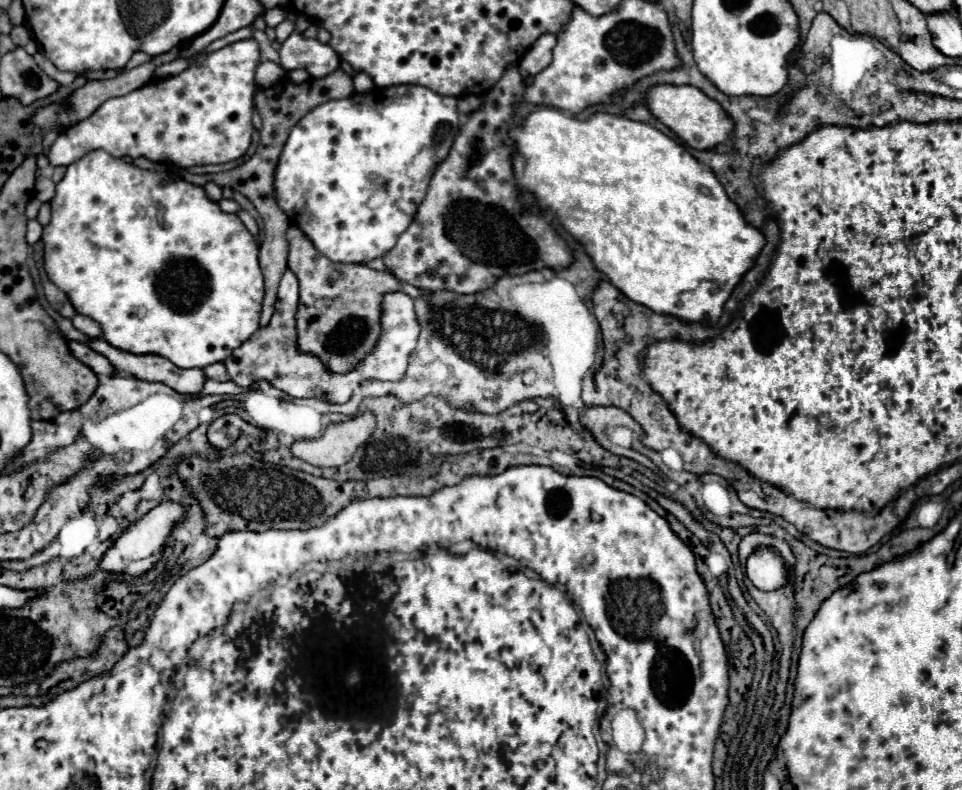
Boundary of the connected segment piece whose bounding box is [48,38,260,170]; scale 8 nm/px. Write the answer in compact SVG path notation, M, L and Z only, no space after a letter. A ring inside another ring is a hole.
M252 38L234 42L234 44L228 44L228 46L220 48L220 50L216 50L216 52L210 52L210 54L196 56L194 62L192 62L186 70L182 70L180 74L176 74L176 76L168 76L168 78L160 78L160 80L156 78L156 80L144 84L142 88L138 88L138 90L134 90L134 92L130 92L130 94L124 94L124 96L106 100L90 118L86 118L84 122L80 122L80 124L76 124L76 126L68 128L66 132L62 132L62 134L56 138L56 142L54 142L52 148L50 148L48 160L50 160L52 166L60 166L60 164L62 164L62 166L68 166L68 164L80 160L86 152L92 152L92 150L98 150L98 148L106 150L106 152L112 154L112 156L130 156L130 158L140 158L140 156L144 156L144 158L148 158L148 160L152 160L152 162L170 162L172 166L184 168L184 170L188 170L188 168L192 168L192 166L224 164L224 162L238 160L238 158L242 158L242 156L246 154L246 150L248 150L248 146L250 146L250 136L252 136L252 130L254 130L254 126L252 126L252 112L254 112L254 88L256 88L256 84L254 84L254 76L252 76L252 74L254 74L258 62L260 62L260 50L258 50L258 42L252 40Z

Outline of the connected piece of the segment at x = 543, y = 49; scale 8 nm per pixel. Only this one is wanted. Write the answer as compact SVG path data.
M544 34L540 36L528 52L520 58L520 74L526 76L536 76L542 72L550 62L552 62L552 48L556 46L556 34Z

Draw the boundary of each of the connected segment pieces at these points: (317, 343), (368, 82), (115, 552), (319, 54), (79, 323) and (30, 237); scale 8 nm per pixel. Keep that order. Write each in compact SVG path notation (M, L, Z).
M290 226L286 232L290 254L288 268L300 280L300 306L298 306L298 344L300 350L316 354L332 372L350 372L364 356L374 348L380 336L380 302L386 292L400 290L398 280L388 272L378 272L362 264L340 264L332 262L320 252L316 252L314 244L296 228Z
M358 72L354 76L354 88L356 88L356 92L368 92L368 90L374 88L374 82L372 82L372 78L368 74Z
M164 502L160 506L156 506L154 510L150 510L142 520L138 520L136 524L132 524L122 536L120 540L106 552L106 556L102 558L102 568L108 572L124 572L130 576L140 576L144 572L148 572L162 556L164 550L164 542L168 538L168 534L172 532L172 526L184 516L184 508L176 502Z
M294 30L280 48L280 64L284 70L302 68L312 78L320 78L340 68L340 56L332 46L304 38L298 30Z
M74 314L74 316L72 316L72 324L74 324L80 332L84 332L88 338L100 338L100 336L102 336L100 326L98 326L92 318L88 318L88 316Z
M30 220L30 222L28 222L28 234L26 234L28 244L36 244L36 242L40 240L40 236L42 236L42 226L40 226L40 222L38 222L38 220Z

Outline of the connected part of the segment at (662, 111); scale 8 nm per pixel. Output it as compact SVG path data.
M674 84L652 86L646 94L646 104L654 118L658 118L664 126L668 126L684 144L696 150L710 150L712 146L724 142L734 130L734 124L730 116L722 110L722 106L692 86L674 86Z

